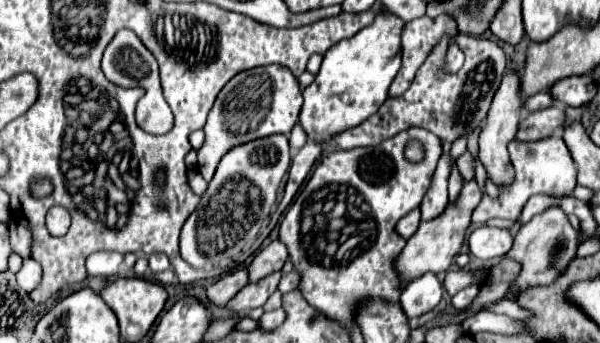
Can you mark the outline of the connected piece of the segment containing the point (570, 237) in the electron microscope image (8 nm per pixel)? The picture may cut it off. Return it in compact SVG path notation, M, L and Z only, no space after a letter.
M549 209L541 215L535 215L529 223L521 225L511 251L505 255L507 259L513 259L521 265L519 275L509 285L509 291L517 291L519 295L531 287L553 285L563 269L567 269L567 265L575 259L579 243L579 231L569 225L567 215L561 209Z

